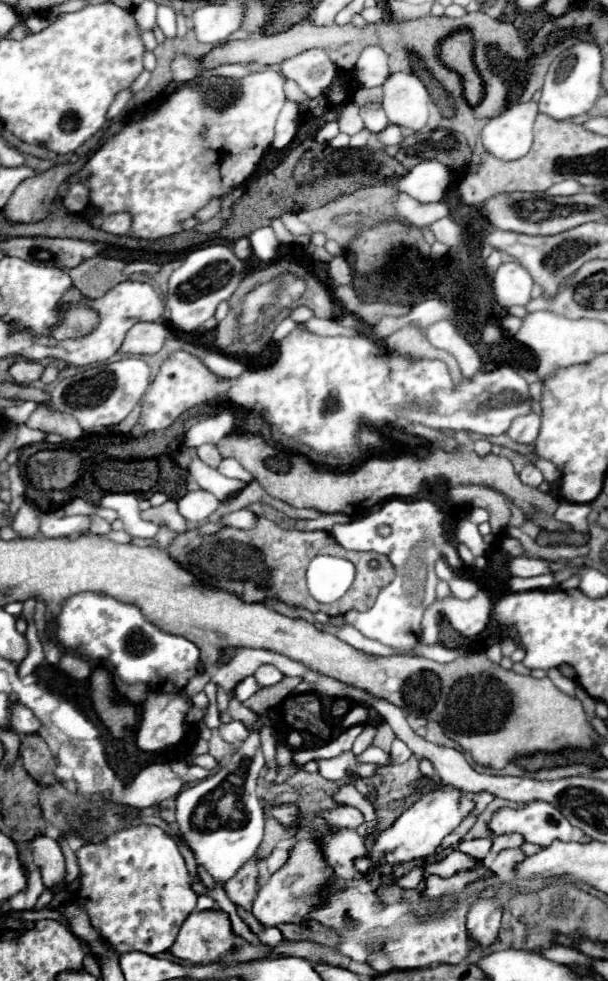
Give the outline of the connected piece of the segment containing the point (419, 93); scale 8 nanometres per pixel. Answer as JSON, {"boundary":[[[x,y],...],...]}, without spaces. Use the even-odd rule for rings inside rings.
{"boundary":[[[397,72],[383,84],[383,108],[391,124],[417,132],[427,122],[429,104],[429,92],[415,74]]]}

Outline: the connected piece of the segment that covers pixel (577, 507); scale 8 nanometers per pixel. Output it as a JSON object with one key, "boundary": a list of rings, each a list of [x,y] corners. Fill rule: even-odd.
{"boundary":[[[561,502],[557,508],[557,520],[569,524],[575,532],[587,532],[587,514],[591,512],[591,504],[571,504]]]}

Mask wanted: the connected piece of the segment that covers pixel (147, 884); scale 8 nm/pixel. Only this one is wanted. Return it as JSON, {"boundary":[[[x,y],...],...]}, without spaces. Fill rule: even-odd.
{"boundary":[[[139,826],[117,832],[103,844],[87,844],[75,854],[81,866],[79,904],[87,908],[93,926],[103,934],[103,938],[107,938],[119,954],[139,950],[155,956],[169,950],[181,924],[195,910],[197,902],[197,894],[191,890],[191,876],[177,842],[157,826]]]}

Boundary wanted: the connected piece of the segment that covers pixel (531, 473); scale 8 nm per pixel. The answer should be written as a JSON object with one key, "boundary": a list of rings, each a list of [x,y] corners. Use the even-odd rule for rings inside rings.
{"boundary":[[[525,464],[521,470],[519,470],[519,478],[521,478],[521,482],[525,482],[525,484],[529,484],[529,486],[539,486],[541,482],[543,482],[543,474],[541,474],[541,470],[535,466],[535,464]]]}

